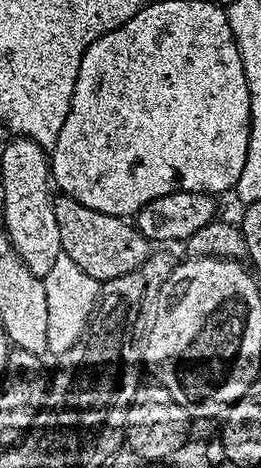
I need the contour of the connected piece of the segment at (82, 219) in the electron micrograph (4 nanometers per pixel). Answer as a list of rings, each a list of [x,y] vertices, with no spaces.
[[[58,194],[53,200],[55,221],[59,221],[59,241],[63,254],[71,257],[87,277],[98,281],[123,277],[123,273],[131,273],[143,265],[151,254],[149,240],[143,238],[136,226],[128,218],[120,215],[99,213],[95,209],[87,209],[87,205],[79,205],[69,195]]]

